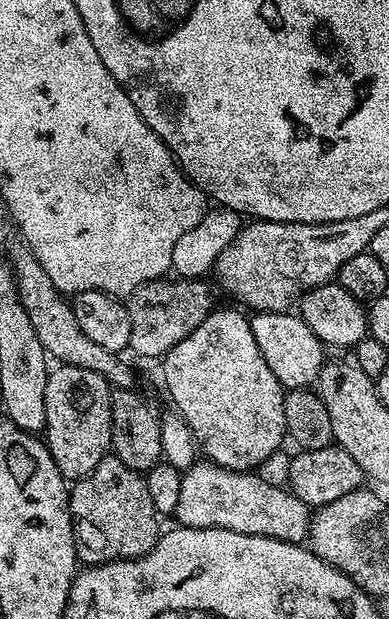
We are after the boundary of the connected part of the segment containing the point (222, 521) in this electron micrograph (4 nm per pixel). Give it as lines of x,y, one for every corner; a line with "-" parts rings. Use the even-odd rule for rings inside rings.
210,460
196,461
192,467
182,473
178,505
173,516
177,519
176,523
184,528
225,528
239,534
269,536
279,541
287,541
289,544
304,543
312,524
312,511
309,505
299,501
299,498
286,487
268,485
256,473
231,471

